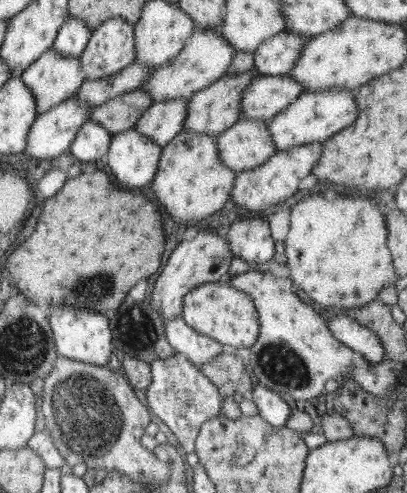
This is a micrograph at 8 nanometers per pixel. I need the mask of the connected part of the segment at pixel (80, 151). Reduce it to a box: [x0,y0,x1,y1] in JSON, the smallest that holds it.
[69,119,111,162]

